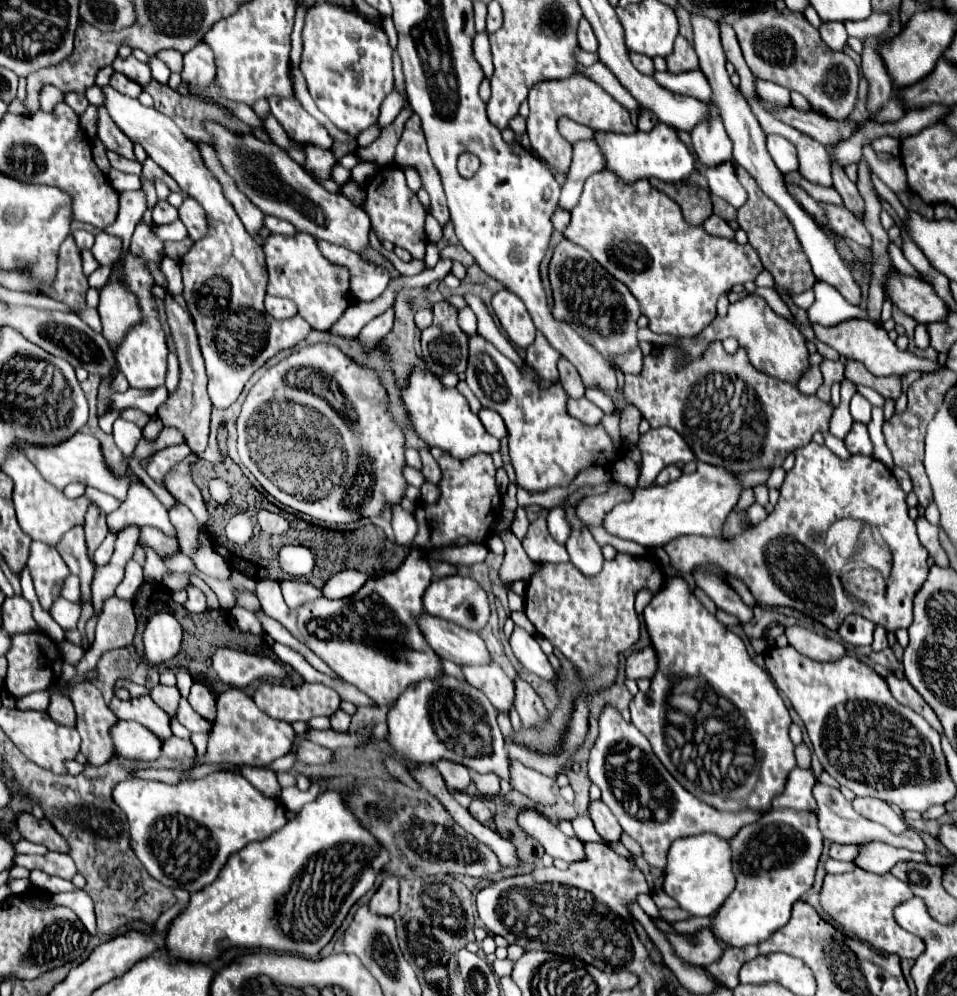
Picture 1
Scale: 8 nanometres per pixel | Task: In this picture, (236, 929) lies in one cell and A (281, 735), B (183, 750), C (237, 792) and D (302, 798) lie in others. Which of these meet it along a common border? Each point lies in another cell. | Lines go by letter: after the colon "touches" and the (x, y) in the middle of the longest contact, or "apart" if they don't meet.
A: apart
B: apart
C: touches (239, 851)
D: touches (311, 801)

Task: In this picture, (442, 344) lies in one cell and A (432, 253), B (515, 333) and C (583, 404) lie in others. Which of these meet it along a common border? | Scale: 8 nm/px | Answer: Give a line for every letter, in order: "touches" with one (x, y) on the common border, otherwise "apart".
A: apart
B: apart
C: apart

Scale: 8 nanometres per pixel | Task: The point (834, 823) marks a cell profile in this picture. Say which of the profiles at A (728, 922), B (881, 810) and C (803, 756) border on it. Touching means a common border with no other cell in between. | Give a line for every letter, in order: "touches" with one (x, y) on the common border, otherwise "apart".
A: touches (818, 827)
B: touches (875, 821)
C: apart

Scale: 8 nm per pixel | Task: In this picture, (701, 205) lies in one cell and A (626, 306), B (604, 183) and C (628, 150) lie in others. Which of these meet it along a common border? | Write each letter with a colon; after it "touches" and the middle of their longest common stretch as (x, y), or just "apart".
A: apart
B: touches (674, 201)
C: touches (666, 180)

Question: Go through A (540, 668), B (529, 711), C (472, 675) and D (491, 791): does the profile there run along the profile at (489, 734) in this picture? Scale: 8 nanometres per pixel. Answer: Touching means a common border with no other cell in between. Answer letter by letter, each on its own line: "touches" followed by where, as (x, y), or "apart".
A: apart
B: apart
C: touches (482, 693)
D: touches (486, 772)

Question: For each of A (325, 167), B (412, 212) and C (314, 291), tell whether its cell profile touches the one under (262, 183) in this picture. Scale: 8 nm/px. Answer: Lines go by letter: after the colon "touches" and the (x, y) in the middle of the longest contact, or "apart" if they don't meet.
A: touches (307, 171)
B: touches (368, 216)
C: touches (309, 234)

